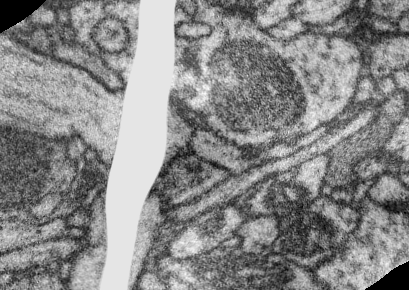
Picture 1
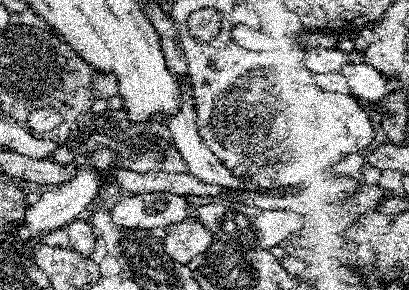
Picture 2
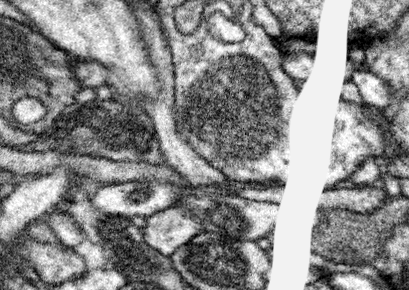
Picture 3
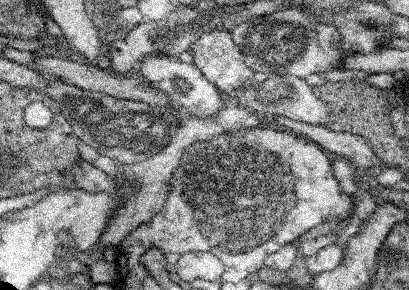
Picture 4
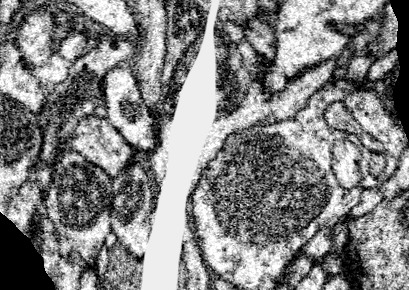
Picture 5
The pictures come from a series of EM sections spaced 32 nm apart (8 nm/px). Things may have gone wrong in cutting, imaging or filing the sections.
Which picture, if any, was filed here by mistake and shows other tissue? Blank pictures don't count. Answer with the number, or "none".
none

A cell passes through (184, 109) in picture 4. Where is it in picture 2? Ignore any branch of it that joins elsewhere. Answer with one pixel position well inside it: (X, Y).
(149, 211)

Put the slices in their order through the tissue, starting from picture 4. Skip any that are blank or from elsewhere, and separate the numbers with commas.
4, 5, 3, 2, 1

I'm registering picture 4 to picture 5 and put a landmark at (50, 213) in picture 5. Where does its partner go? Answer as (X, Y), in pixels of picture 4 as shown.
(295, 14)

